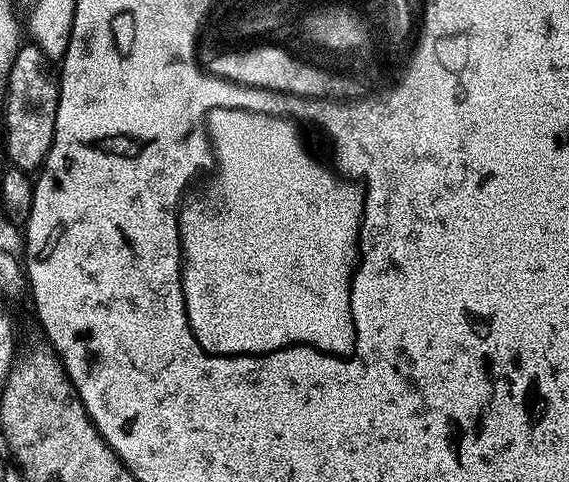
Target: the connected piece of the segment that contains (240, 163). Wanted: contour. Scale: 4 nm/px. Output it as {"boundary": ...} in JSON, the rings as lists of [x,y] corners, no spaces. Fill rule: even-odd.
{"boundary":[[[214,108],[207,116],[206,129],[216,175],[200,194],[197,202],[181,209],[178,214],[180,240],[180,292],[184,295],[184,311],[201,350],[207,354],[235,356],[238,354],[269,354],[290,346],[313,346],[323,354],[347,358],[356,348],[356,329],[350,308],[352,274],[360,252],[360,222],[364,218],[364,192],[355,181],[345,180],[331,165],[323,166],[308,151],[297,123],[290,118],[259,114],[238,108]]]}

